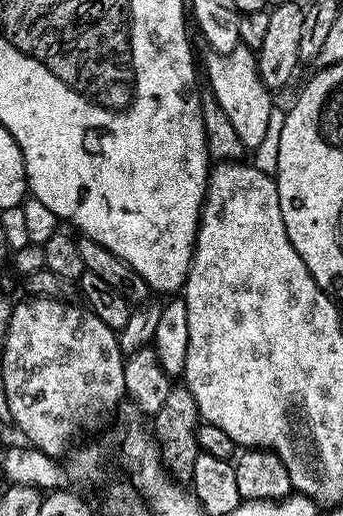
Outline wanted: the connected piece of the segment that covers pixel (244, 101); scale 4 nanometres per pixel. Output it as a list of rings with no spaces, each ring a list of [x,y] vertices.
[[[239,47],[229,54],[209,52],[208,62],[203,62],[202,69],[208,72],[207,88],[222,103],[222,111],[230,119],[234,131],[238,131],[238,139],[242,139],[245,150],[253,151],[265,138],[266,126],[274,100],[273,94],[262,83],[256,66],[256,54],[253,50]]]

